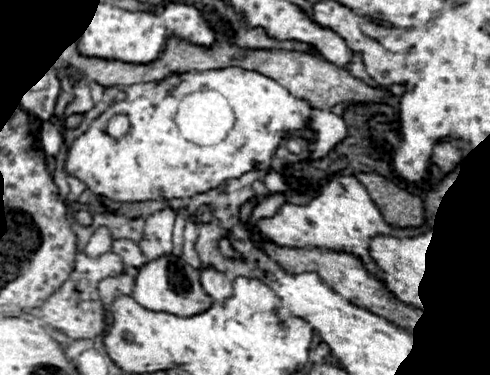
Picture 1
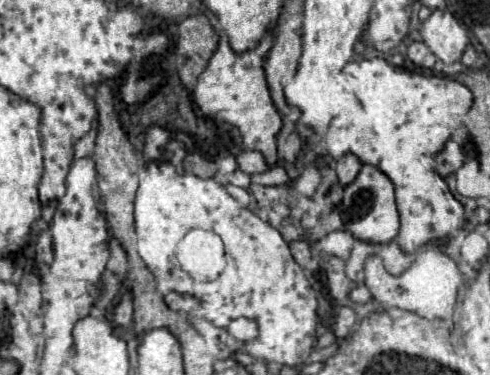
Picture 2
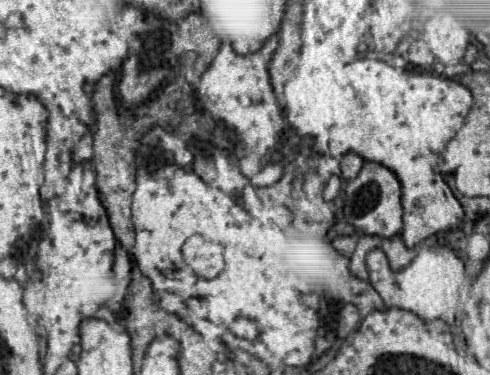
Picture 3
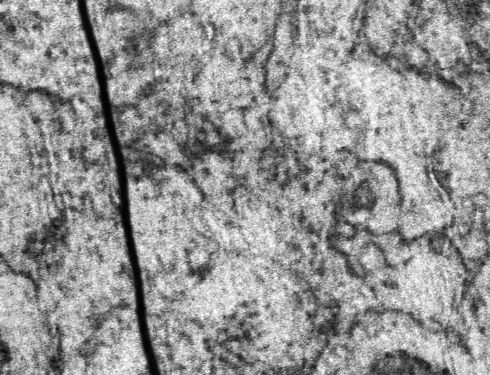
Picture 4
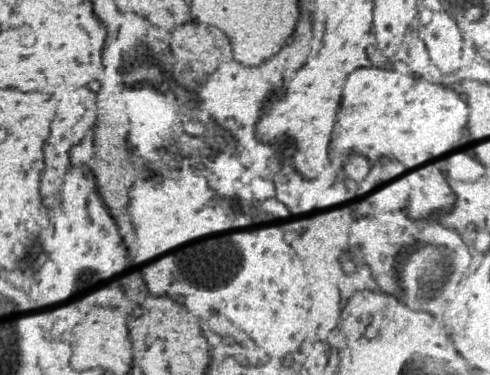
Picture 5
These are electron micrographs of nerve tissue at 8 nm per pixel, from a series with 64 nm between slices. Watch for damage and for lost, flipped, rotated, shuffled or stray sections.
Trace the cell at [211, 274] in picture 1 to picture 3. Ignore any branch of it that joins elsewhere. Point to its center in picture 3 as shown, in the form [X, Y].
[351, 165]

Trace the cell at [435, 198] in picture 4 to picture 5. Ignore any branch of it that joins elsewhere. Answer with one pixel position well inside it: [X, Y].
[412, 121]

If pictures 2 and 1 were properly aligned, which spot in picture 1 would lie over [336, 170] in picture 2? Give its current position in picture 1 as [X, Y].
[222, 277]

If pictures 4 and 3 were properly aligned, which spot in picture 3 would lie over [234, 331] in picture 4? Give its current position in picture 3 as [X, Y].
[244, 329]

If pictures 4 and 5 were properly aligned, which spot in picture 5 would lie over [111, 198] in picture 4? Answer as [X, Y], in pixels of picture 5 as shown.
[103, 207]

